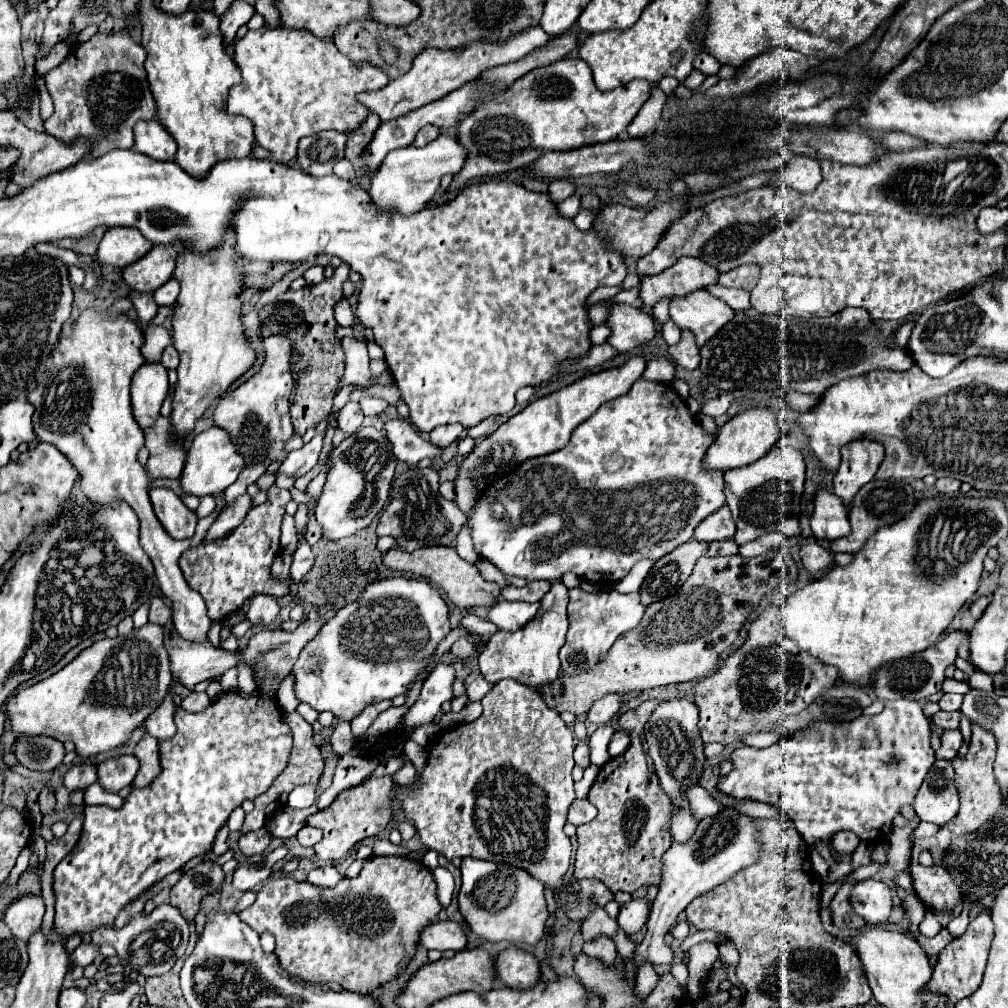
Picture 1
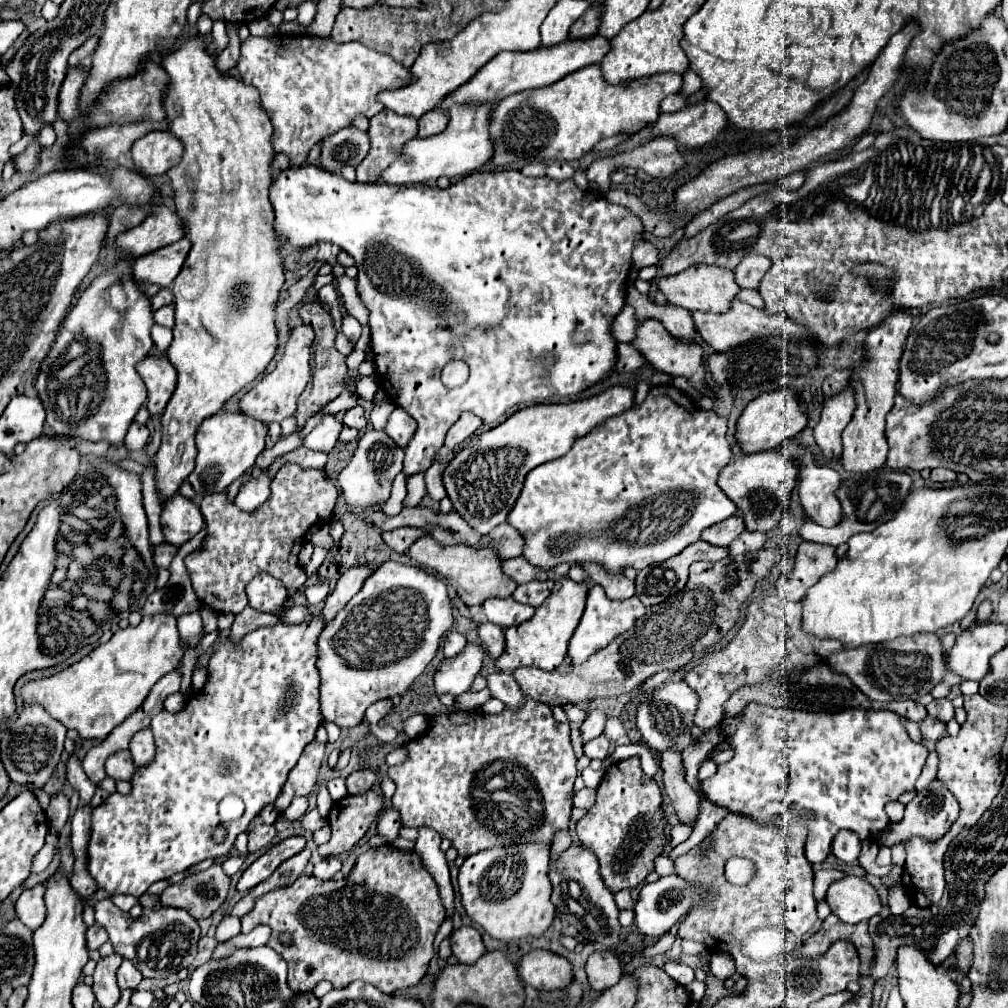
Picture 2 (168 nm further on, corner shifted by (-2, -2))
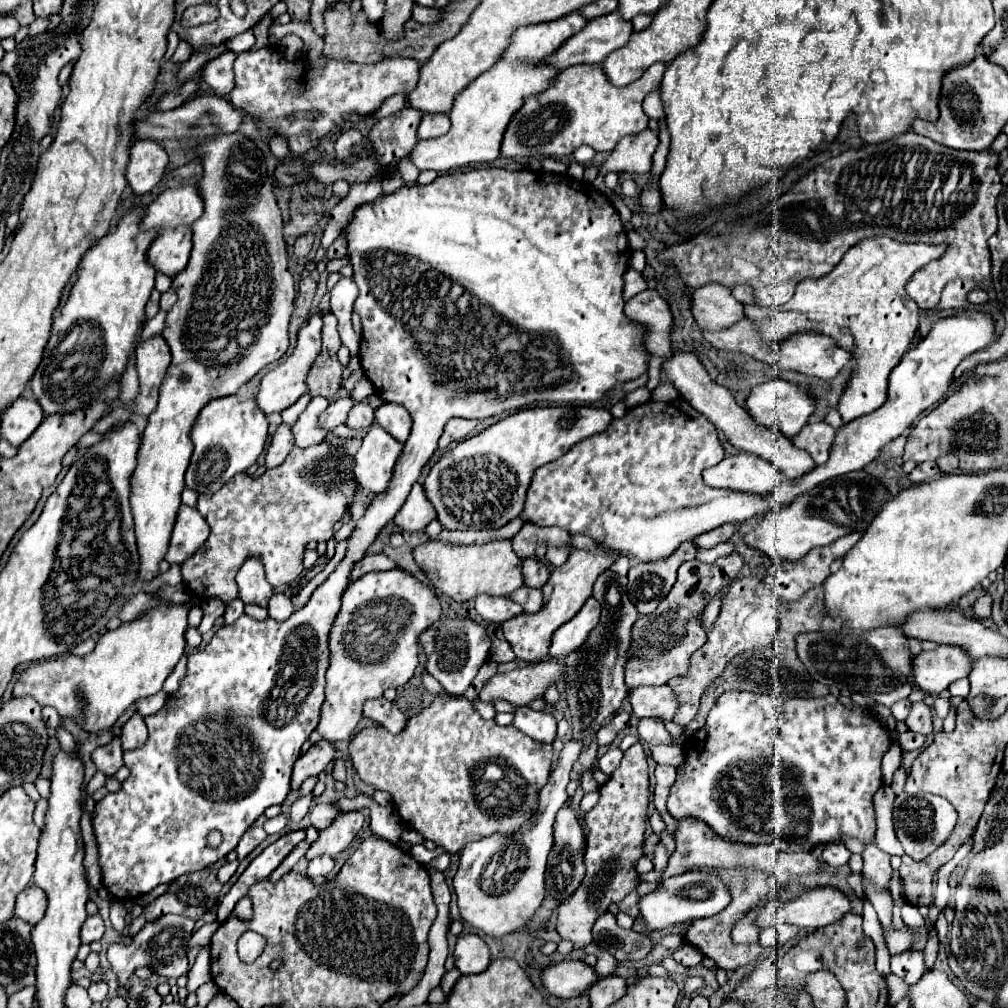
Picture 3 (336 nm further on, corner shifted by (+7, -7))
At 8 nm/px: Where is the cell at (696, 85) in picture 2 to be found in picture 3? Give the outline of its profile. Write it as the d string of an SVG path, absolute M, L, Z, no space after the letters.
M652 91L644 99L644 113L652 119L662 119L664 117L664 103L660 99L660 91Z

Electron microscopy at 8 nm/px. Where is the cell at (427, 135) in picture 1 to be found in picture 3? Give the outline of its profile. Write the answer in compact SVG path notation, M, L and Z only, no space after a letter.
M424 115L418 127L418 139L432 139L440 137L450 129L448 115Z

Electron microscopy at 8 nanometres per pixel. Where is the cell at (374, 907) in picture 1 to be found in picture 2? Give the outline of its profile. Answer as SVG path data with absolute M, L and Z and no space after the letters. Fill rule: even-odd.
M383 844L383 846L371 848L371 850L359 854L359 858L357 858L357 862L355 862L351 874L349 874L347 878L343 878L343 880L337 880L337 882L335 882L335 880L317 880L315 876L301 874L293 884L289 884L289 886L285 886L285 888L275 888L275 890L263 894L263 896L257 900L255 908L249 912L249 916L241 918L241 932L243 932L243 934L249 934L249 932L251 932L255 926L259 926L259 924L265 924L265 926L271 928L271 936L269 936L269 940L267 940L267 946L273 948L275 952L279 952L279 954L285 958L285 962L287 962L287 966L289 966L289 980L287 980L287 982L289 982L289 988L291 988L293 992L313 990L321 980L329 980L329 982L333 984L333 988L345 988L345 986L349 986L353 980L363 980L363 982L367 982L367 984L379 988L383 994L393 994L395 990L415 986L415 984L427 974L429 962L431 962L431 958L433 958L433 954L435 954L435 952L433 952L433 940L435 940L435 934L437 934L437 930L439 930L439 926L441 926L443 920L445 920L445 908L443 908L443 904L441 904L437 884L435 884L435 880L431 878L431 874L427 872L427 868L423 866L421 856L419 856L415 850L411 850L411 852L401 852L401 850L397 850L395 846L391 846L391 844ZM281 932L291 932L291 934L293 934L293 944L291 944L291 946L283 946L283 944L277 940Z

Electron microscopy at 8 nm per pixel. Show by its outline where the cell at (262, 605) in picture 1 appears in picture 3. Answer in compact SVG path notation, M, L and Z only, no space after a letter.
M248 559L240 567L240 571L236 575L236 583L240 589L240 599L244 603L268 607L268 601L274 595L274 591L264 577L264 567L260 565L260 559Z

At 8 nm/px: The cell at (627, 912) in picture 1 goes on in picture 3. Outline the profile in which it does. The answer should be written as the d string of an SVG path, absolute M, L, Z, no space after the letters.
M682 873L662 881L652 893L640 897L638 911L648 931L664 931L676 923L690 923L696 919L718 915L730 903L730 893L724 883L706 873Z

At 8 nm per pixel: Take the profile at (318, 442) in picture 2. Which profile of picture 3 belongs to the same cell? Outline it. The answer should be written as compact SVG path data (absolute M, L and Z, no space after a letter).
M340 397L338 401L332 401L330 407L318 417L318 425L326 433L332 433L338 425L342 425L346 421L346 415L348 415L350 409L352 409L352 399L350 397Z

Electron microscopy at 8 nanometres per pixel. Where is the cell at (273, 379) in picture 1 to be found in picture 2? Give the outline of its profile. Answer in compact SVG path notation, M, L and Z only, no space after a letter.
M299 326L299 328L293 328L293 330L291 330L291 338L289 338L289 342L287 342L283 360L275 366L273 372L265 374L265 376L241 398L241 412L243 412L243 414L249 414L251 418L257 418L257 420L261 420L261 422L265 422L265 424L281 422L283 418L295 414L297 398L299 398L301 392L305 390L305 386L307 386L307 382L309 382L309 376L311 376L309 360L311 360L311 344L313 344L313 338L315 338L315 332L313 332L313 328L309 328L309 326Z

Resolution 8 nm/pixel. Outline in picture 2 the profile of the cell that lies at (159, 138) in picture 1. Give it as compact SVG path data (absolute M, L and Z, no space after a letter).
M157 130L141 136L131 152L135 160L135 168L145 176L165 174L181 160L181 142L167 130Z

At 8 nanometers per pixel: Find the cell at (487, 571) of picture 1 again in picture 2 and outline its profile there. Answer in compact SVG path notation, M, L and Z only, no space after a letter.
M521 556L511 558L511 560L505 560L505 562L503 562L503 570L505 570L505 574L507 574L511 580L515 580L517 584L537 580L537 574L543 572L541 568L533 566L531 562L527 562L527 560L521 558Z

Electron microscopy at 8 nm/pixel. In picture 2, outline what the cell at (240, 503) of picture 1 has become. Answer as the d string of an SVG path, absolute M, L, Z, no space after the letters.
M263 470L259 474L259 478L251 478L237 494L235 504L239 508L243 508L245 512L253 512L257 506L261 506L267 498L269 498L269 484L271 484L271 476L269 470Z

